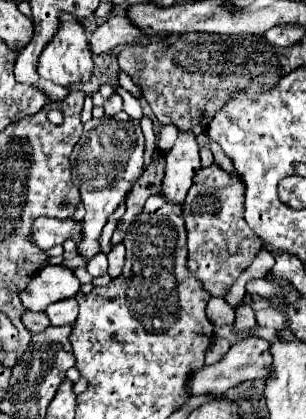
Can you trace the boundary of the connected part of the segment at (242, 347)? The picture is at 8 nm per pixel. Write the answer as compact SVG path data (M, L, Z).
M260 338L240 340L224 354L224 358L220 362L212 364L212 366L204 366L200 372L194 372L188 388L190 388L192 394L212 394L212 392L216 392L220 396L228 388L232 388L232 386L236 386L240 382L266 378L268 376L268 364L270 364L268 340L260 340Z

